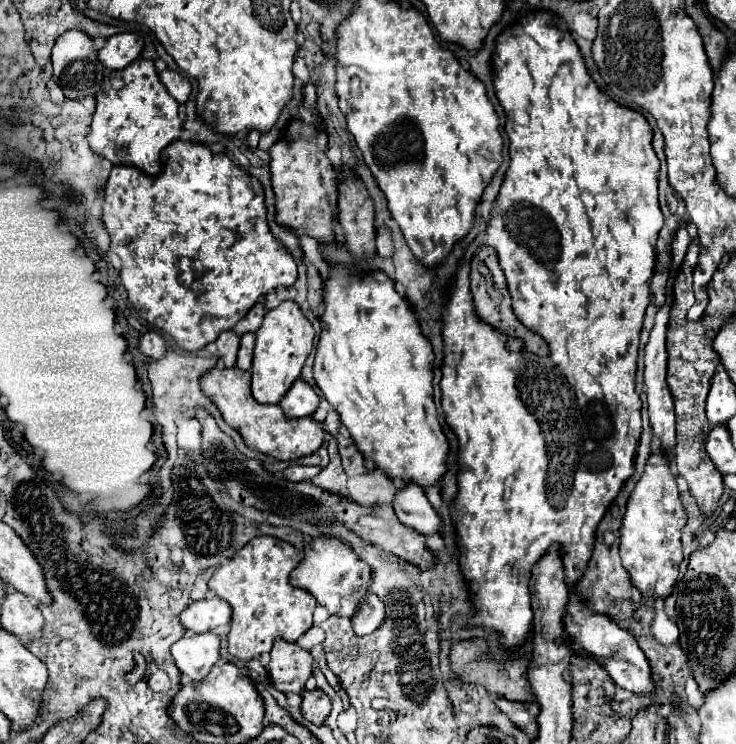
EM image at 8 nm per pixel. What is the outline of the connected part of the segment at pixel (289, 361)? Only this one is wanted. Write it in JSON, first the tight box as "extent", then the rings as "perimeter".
{"extent":[252,301,314,403],"perimeter":[[[284,301],[270,309],[262,327],[256,333],[254,361],[252,361],[252,397],[258,403],[278,403],[292,383],[300,377],[306,357],[314,347],[314,327],[300,311],[298,303]]]}

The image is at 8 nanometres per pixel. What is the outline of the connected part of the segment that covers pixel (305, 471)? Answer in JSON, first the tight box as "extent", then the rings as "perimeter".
{"extent":[284,465,322,481],"perimeter":[[[294,465],[294,467],[288,467],[284,471],[284,477],[286,479],[294,479],[294,481],[310,481],[320,471],[322,471],[322,467],[302,467],[302,465]]]}

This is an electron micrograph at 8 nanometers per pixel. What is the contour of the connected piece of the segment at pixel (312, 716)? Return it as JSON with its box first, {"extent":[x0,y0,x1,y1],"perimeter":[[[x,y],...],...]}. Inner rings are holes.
{"extent":[302,691,330,725],"perimeter":[[[304,691],[302,693],[302,715],[314,725],[322,725],[324,719],[330,715],[330,699],[324,691]]]}

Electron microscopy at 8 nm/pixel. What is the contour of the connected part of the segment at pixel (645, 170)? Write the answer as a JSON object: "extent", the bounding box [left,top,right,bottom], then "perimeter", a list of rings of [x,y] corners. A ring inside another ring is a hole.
{"extent":[442,11,664,693],"perimeter":[[[536,11],[528,17],[524,17],[516,27],[506,29],[498,41],[496,41],[495,53],[493,56],[493,86],[495,94],[502,103],[504,111],[506,111],[506,135],[510,139],[510,167],[506,171],[502,189],[498,199],[494,201],[494,209],[492,209],[492,219],[486,227],[484,233],[480,233],[474,243],[466,249],[466,255],[462,259],[462,265],[458,267],[456,279],[450,287],[450,295],[448,295],[448,303],[446,303],[446,313],[442,315],[444,319],[444,365],[442,365],[442,409],[446,415],[446,423],[450,425],[450,429],[454,431],[454,435],[458,437],[458,495],[454,499],[453,504],[449,507],[450,515],[458,533],[458,551],[460,551],[460,573],[462,579],[468,587],[470,593],[470,601],[476,609],[474,617],[472,617],[472,625],[474,627],[482,627],[482,629],[494,629],[500,637],[500,645],[512,653],[518,647],[522,647],[522,643],[528,639],[528,635],[532,633],[532,607],[530,607],[530,589],[528,589],[528,581],[530,581],[530,571],[532,567],[540,561],[540,555],[546,555],[546,551],[558,543],[560,553],[562,553],[562,563],[564,563],[564,575],[566,575],[566,585],[570,591],[570,599],[566,605],[566,613],[564,613],[564,635],[566,639],[570,637],[572,641],[568,641],[568,647],[572,653],[582,655],[582,657],[594,657],[594,659],[602,659],[602,665],[608,675],[614,679],[614,683],[618,687],[624,687],[628,691],[634,693],[648,693],[652,689],[652,673],[650,673],[650,665],[642,653],[642,649],[638,647],[634,635],[630,635],[630,631],[618,627],[610,617],[606,615],[594,615],[590,611],[582,611],[584,601],[580,599],[580,595],[576,593],[576,583],[580,581],[580,577],[586,571],[586,563],[590,561],[592,549],[594,549],[594,531],[600,523],[600,519],[604,517],[606,509],[610,507],[610,503],[616,499],[618,491],[624,487],[626,479],[634,473],[634,453],[638,447],[638,439],[642,433],[642,419],[640,419],[640,397],[636,395],[634,389],[634,377],[636,377],[636,359],[638,359],[638,343],[640,343],[640,331],[642,331],[642,321],[644,321],[644,311],[652,301],[650,295],[650,277],[654,273],[654,263],[656,263],[656,239],[658,239],[658,231],[662,229],[664,217],[658,205],[658,169],[660,169],[660,161],[652,149],[652,129],[646,121],[646,117],[638,111],[632,111],[628,107],[618,105],[616,101],[608,101],[608,97],[596,87],[596,83],[592,81],[592,77],[586,71],[584,59],[580,55],[578,45],[574,43],[572,35],[566,29],[558,29],[558,17],[550,11]],[[480,245],[490,245],[496,249],[500,267],[506,275],[506,283],[510,285],[510,297],[516,303],[516,307],[524,307],[526,311],[514,311],[514,315],[528,325],[528,329],[534,329],[534,333],[542,335],[550,347],[550,355],[548,357],[538,357],[532,355],[528,351],[520,351],[520,353],[510,353],[504,349],[504,337],[490,329],[482,319],[478,319],[478,315],[474,315],[474,303],[472,303],[472,295],[470,295],[470,259],[476,255]],[[457,508],[464,508],[466,513],[458,515]]]}

